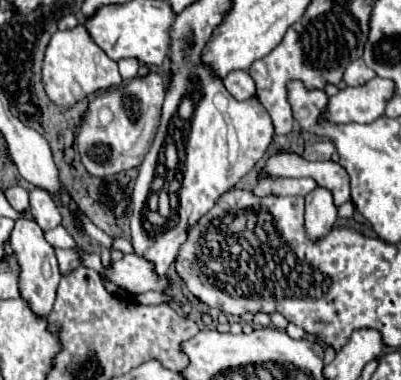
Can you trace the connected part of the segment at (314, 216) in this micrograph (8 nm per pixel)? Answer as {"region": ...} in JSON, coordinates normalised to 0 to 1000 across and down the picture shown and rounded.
{"region":[[[783,495],[763,516],[763,611],[778,632],[813,621],[843,574],[828,505],[813,495]]]}

